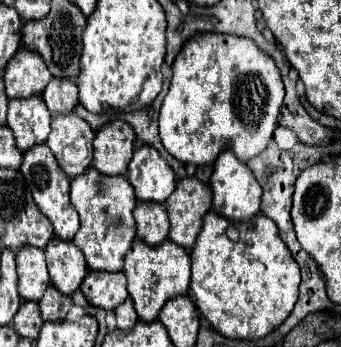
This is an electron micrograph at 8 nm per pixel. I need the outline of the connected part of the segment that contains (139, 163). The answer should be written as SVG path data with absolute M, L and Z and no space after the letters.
M139 144L135 148L127 180L135 188L139 200L165 202L175 190L175 172L155 148L149 148L149 144Z

